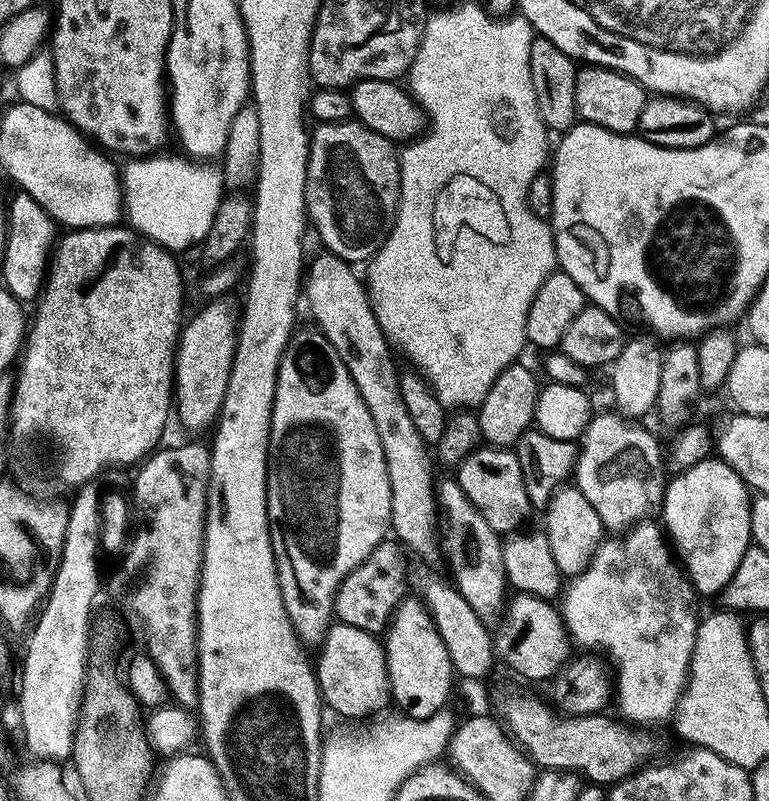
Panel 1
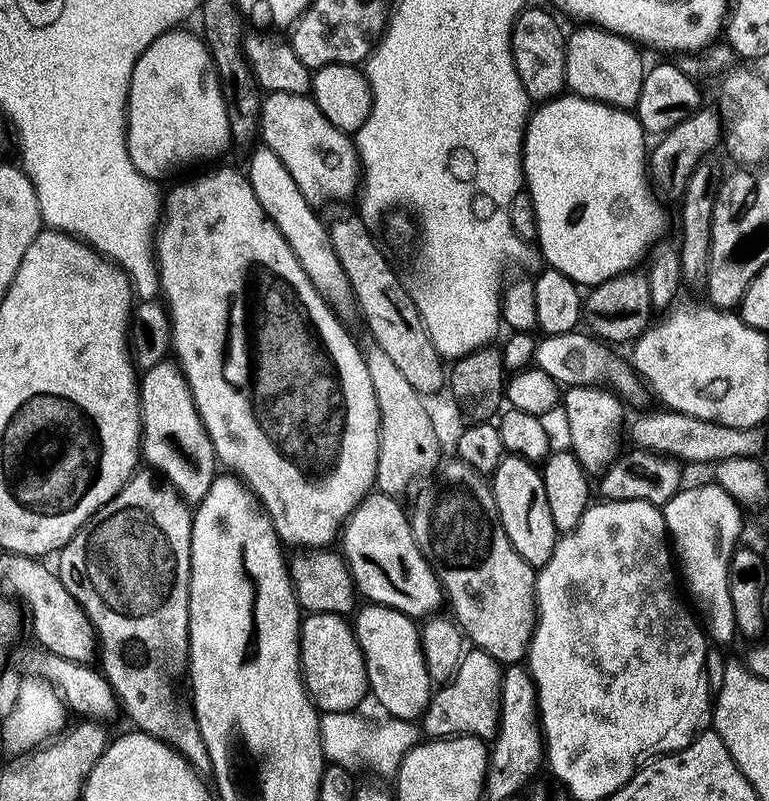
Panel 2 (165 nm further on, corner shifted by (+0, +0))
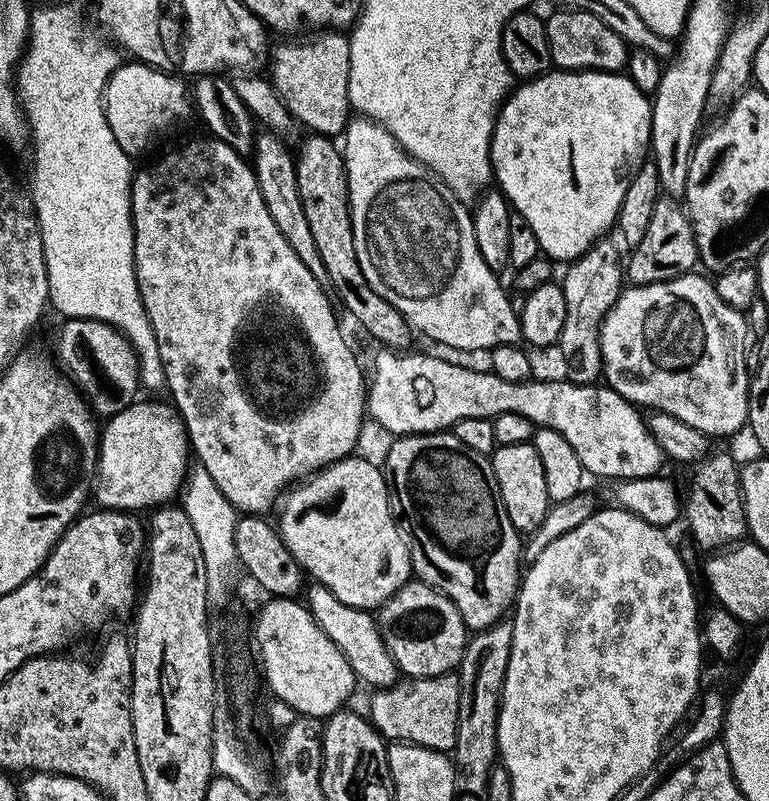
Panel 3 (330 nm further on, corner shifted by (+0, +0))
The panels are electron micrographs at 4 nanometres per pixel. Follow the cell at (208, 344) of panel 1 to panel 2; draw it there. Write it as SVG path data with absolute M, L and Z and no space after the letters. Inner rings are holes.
M165 359L160 362L152 369L145 371L143 375L139 377L140 381L140 450L142 453L142 460L149 469L155 470L167 483L171 484L173 488L176 489L177 492L180 493L181 496L184 497L185 500L188 501L189 505L195 506L199 504L202 498L206 498L206 490L210 490L210 486L216 481L216 477L218 475L218 461L216 458L216 451L214 450L214 446L210 442L210 434L206 434L206 426L202 422L202 418L198 414L198 410L196 409L196 403L194 402L194 398L192 397L192 391L190 390L190 386L186 382L186 378L184 377L184 372L181 370L180 365L173 362L171 359Z

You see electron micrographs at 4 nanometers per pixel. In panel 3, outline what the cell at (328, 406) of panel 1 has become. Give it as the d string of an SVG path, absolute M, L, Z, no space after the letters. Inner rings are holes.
M207 138L208 140L192 140L189 144L181 146L177 152L168 152L161 158L157 164L149 166L145 172L137 171L132 182L132 216L133 229L136 232L134 238L134 254L136 255L136 281L140 283L140 296L144 299L145 310L149 314L149 320L152 323L154 334L157 336L158 350L160 351L161 360L164 363L164 379L166 388L172 391L172 396L176 399L174 403L175 411L184 423L184 431L188 435L188 442L191 451L198 459L199 467L204 468L216 486L221 490L222 494L233 504L233 506L244 514L264 514L267 508L277 503L278 497L282 490L289 486L295 485L297 482L309 477L313 472L319 472L321 468L325 468L327 464L332 464L336 460L342 460L346 456L353 455L356 443L360 440L360 427L366 421L366 376L360 373L360 364L356 361L356 356L352 353L350 345L344 341L344 336L340 333L340 324L336 321L336 316L332 313L332 304L328 301L328 296L324 293L324 288L320 285L321 281L317 276L304 265L302 258L298 258L298 254L294 254L294 250L290 246L290 242L286 242L286 238L282 234L282 230L278 230L278 226L274 226L274 218L270 218L270 210L266 206L266 202L260 193L260 187L256 181L256 173L253 165L248 164L243 155L235 152L225 140L215 138Z

